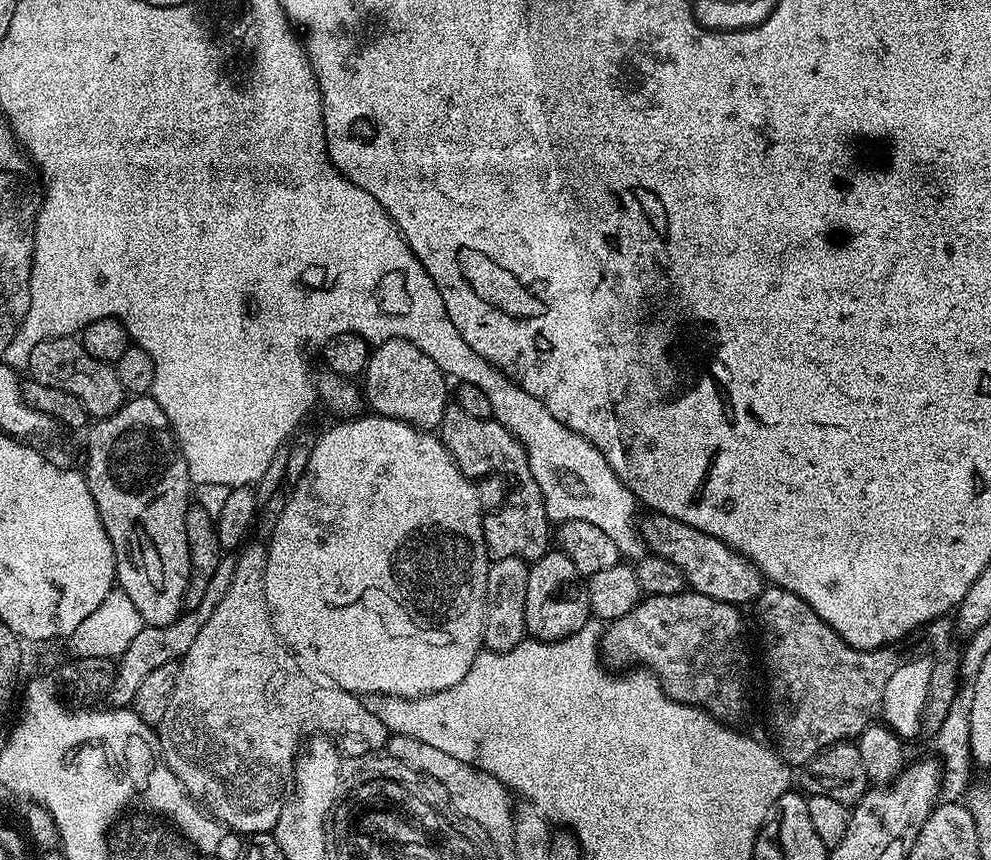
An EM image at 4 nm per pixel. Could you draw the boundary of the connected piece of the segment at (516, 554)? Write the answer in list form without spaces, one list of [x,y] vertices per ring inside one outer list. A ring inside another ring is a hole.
[[[449,403],[446,414],[442,414],[442,422],[438,429],[440,441],[446,446],[446,450],[454,458],[454,462],[468,476],[481,478],[480,476],[492,476],[497,472],[500,476],[512,476],[512,493],[504,500],[504,505],[497,512],[489,511],[484,518],[484,541],[488,547],[488,555],[492,558],[522,558],[529,562],[542,558],[550,551],[550,521],[546,514],[544,495],[538,490],[538,482],[530,474],[528,455],[526,450],[494,418],[483,420],[474,418],[474,414],[466,414],[462,406],[456,403]]]

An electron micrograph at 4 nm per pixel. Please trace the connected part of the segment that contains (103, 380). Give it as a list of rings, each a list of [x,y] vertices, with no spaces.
[[[70,336],[38,342],[38,346],[30,350],[30,362],[26,372],[31,379],[42,382],[42,386],[58,386],[58,390],[66,390],[66,394],[74,394],[74,398],[78,398],[78,402],[86,406],[89,417],[92,418],[114,414],[124,405],[126,399],[122,382],[118,382],[115,367],[86,354],[79,339]]]

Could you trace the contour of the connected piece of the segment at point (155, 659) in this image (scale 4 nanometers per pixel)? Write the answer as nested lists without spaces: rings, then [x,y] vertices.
[[[225,555],[221,559],[218,570],[214,570],[214,578],[210,578],[210,586],[206,590],[202,602],[198,602],[196,608],[187,609],[178,619],[166,626],[145,626],[142,630],[138,630],[134,642],[130,642],[130,646],[126,646],[126,650],[118,658],[116,677],[113,678],[112,689],[106,695],[107,703],[111,707],[128,708],[132,703],[134,694],[138,694],[138,686],[142,686],[142,678],[146,678],[146,674],[158,670],[158,666],[176,664],[184,659],[186,650],[190,650],[194,638],[198,638],[202,626],[206,626],[210,614],[214,614],[214,606],[218,606],[218,602],[222,602],[226,590],[230,590],[230,582],[234,578],[235,569],[236,556]]]

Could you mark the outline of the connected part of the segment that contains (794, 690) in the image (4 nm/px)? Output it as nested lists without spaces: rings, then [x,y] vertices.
[[[775,586],[765,587],[754,602],[755,608],[757,614],[760,615],[760,628],[764,631],[764,664],[768,667],[768,712],[772,715],[772,732],[776,735],[777,744],[775,744],[775,747],[778,749],[780,757],[789,766],[809,764],[819,752],[829,748],[831,744],[855,741],[868,729],[869,724],[873,723],[877,718],[887,724],[905,742],[916,740],[919,736],[929,735],[928,737],[931,737],[943,722],[944,715],[946,715],[954,693],[957,691],[955,688],[956,680],[958,681],[958,661],[961,657],[961,649],[958,646],[956,648],[955,638],[957,639],[957,637],[954,635],[953,625],[947,619],[933,620],[923,630],[917,631],[915,635],[905,639],[903,642],[888,644],[884,648],[875,648],[869,652],[863,652],[857,648],[851,648],[825,620],[818,618],[816,611],[805,600],[798,598],[798,594],[794,594],[790,590]]]

